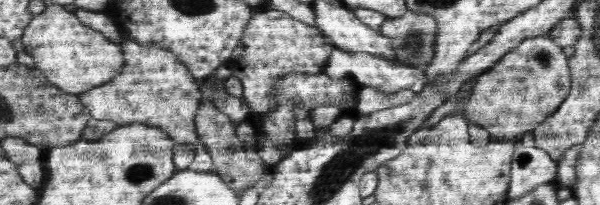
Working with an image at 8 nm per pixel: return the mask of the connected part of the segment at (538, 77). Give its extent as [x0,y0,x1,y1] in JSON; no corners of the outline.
[423,33,571,142]

